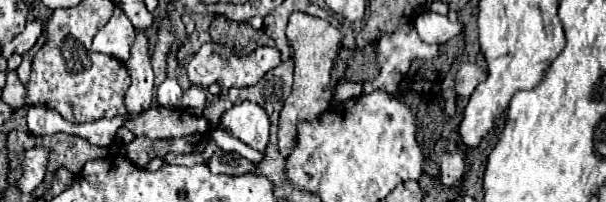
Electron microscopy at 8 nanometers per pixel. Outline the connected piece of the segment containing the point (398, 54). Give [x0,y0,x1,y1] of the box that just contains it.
[363,23,439,95]

